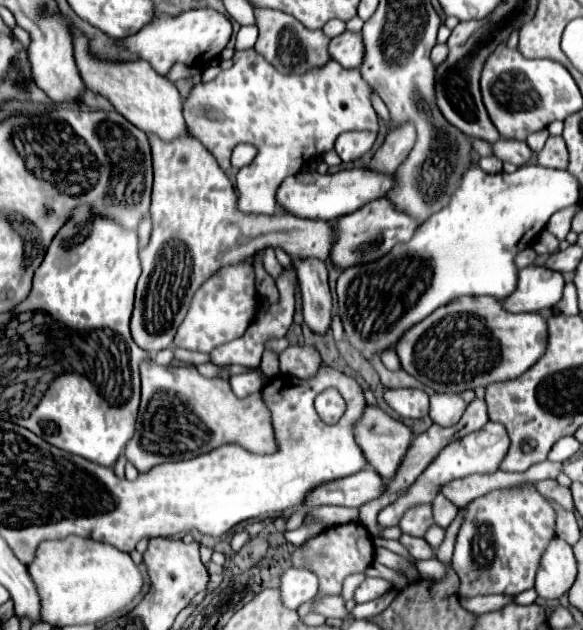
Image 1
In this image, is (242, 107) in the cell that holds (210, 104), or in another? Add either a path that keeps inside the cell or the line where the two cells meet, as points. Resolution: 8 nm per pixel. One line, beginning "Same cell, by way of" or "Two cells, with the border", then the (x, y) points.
Same cell, by way of (225, 91)

